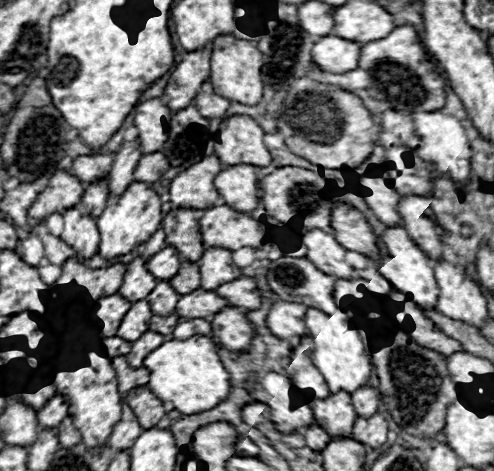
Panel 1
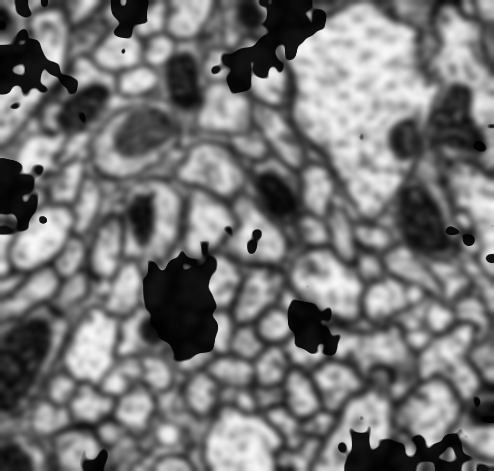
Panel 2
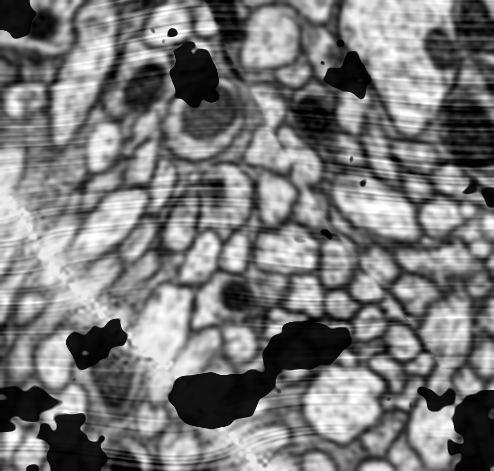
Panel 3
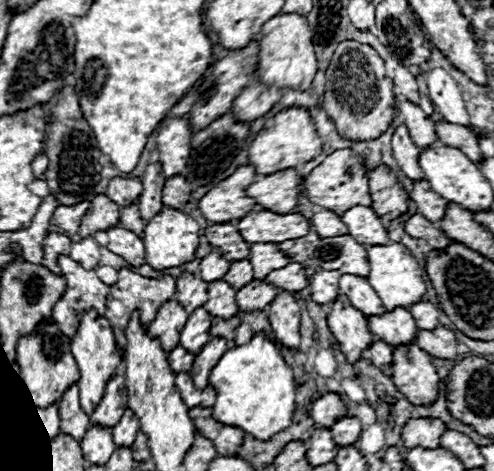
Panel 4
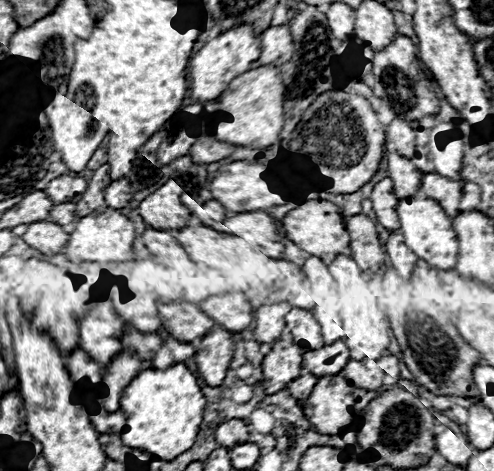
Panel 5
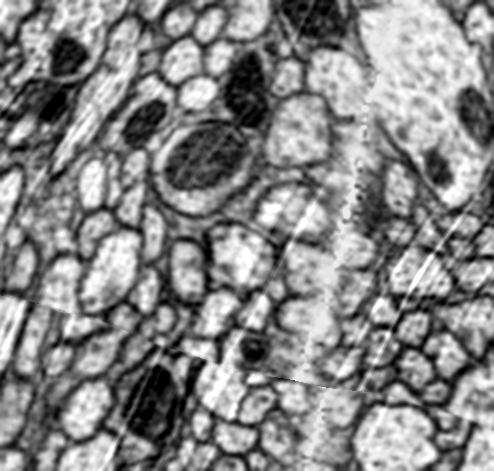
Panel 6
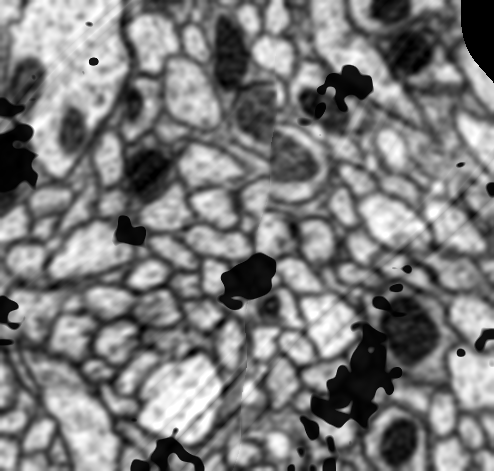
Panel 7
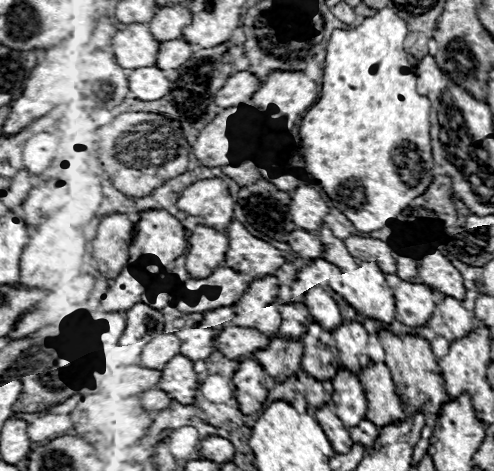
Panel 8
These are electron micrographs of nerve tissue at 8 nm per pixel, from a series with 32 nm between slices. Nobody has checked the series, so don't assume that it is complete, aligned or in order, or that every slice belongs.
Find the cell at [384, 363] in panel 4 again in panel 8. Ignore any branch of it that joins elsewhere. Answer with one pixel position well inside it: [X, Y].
[156, 400]

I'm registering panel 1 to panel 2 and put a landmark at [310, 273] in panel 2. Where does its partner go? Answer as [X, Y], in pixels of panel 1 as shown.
[145, 214]

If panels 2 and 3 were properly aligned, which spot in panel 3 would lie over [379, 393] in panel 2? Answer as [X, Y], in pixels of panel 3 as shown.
[458, 295]

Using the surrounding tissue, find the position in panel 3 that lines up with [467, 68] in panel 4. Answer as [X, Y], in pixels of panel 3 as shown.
[68, 127]

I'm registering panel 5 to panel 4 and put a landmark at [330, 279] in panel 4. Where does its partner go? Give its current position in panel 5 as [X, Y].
[278, 316]

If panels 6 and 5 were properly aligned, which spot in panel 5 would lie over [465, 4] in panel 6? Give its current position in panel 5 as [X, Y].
[86, 3]

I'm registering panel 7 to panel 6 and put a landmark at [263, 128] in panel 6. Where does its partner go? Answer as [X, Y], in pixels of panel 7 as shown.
[219, 93]

